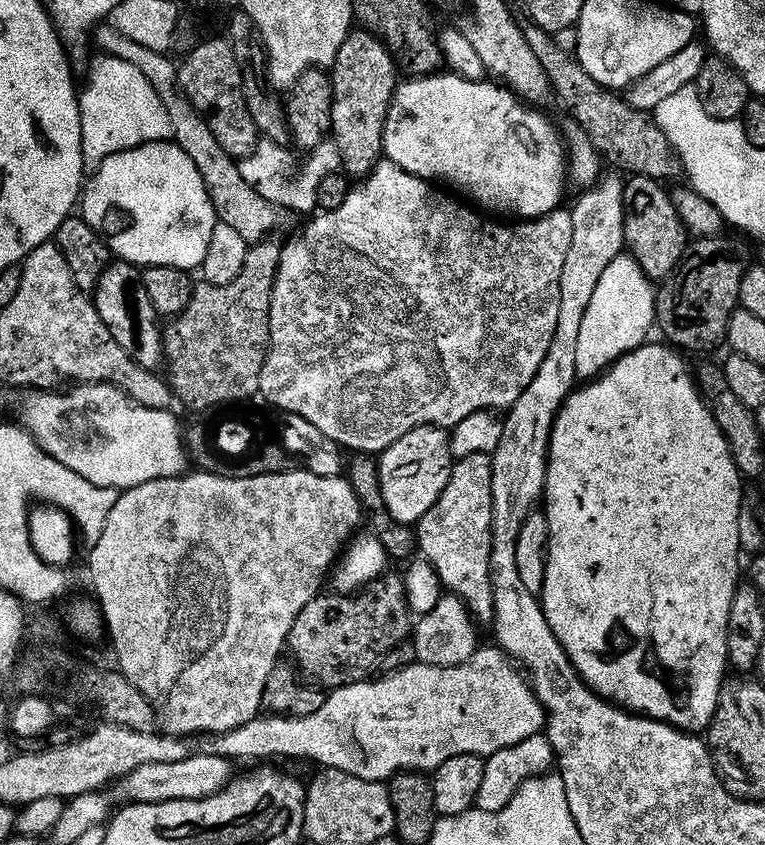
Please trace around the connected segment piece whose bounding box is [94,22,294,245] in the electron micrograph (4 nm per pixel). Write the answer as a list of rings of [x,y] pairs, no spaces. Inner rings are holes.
[[[111,22],[101,23],[95,29],[94,44],[100,47],[101,53],[129,60],[134,66],[138,66],[138,70],[142,70],[142,74],[146,74],[158,98],[162,98],[162,106],[166,106],[168,111],[172,123],[171,139],[182,150],[186,150],[186,154],[190,154],[190,162],[194,162],[194,166],[198,166],[198,174],[202,174],[202,182],[206,186],[219,223],[231,226],[250,245],[271,237],[276,227],[284,228],[291,222],[294,218],[291,211],[273,201],[268,201],[252,189],[251,184],[242,181],[237,161],[230,154],[226,154],[222,146],[218,146],[218,138],[214,138],[214,132],[210,130],[200,111],[181,92],[178,68],[174,60],[172,64],[171,55],[158,50],[146,50],[146,46],[138,46],[138,42],[130,42],[126,34],[118,34],[118,30],[114,30]]]

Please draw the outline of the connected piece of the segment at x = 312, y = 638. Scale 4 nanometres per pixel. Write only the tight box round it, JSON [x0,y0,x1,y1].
[286,571,414,690]

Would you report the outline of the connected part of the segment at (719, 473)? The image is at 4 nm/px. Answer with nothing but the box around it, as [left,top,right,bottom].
[538,343,742,734]

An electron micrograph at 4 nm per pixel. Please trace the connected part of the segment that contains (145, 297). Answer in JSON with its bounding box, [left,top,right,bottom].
[94,258,164,370]

